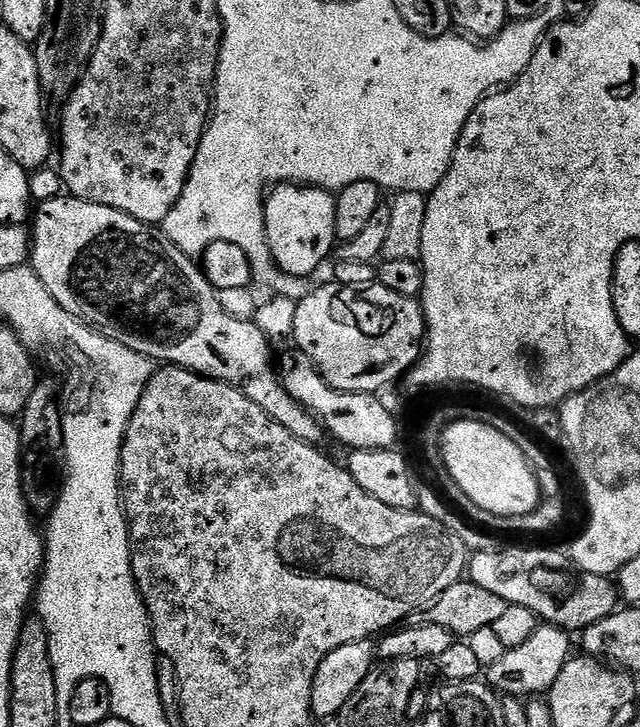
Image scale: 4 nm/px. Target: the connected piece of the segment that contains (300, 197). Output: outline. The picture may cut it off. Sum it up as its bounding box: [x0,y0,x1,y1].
[264,184,338,276]

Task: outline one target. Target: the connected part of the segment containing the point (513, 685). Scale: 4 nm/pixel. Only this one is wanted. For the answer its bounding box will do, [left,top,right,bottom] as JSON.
[486,623,571,698]

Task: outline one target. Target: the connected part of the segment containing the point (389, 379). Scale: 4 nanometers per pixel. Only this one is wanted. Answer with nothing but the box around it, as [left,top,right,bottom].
[291,282,426,394]

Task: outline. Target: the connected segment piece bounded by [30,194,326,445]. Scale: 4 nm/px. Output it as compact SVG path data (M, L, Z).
M61 194L38 204L30 231L30 266L38 278L42 278L42 286L50 290L56 306L66 310L66 314L78 318L98 334L130 346L153 362L188 368L191 372L209 376L212 380L234 385L239 392L246 394L246 398L250 398L250 402L262 406L270 418L286 426L290 434L307 444L319 445L320 439L326 436L321 421L284 389L277 369L276 372L272 369L272 344L269 336L251 319L239 320L224 312L220 305L221 297L204 275L201 265L181 248L174 246L174 242L170 242L170 238L159 227L138 222L122 214L122 210Z

